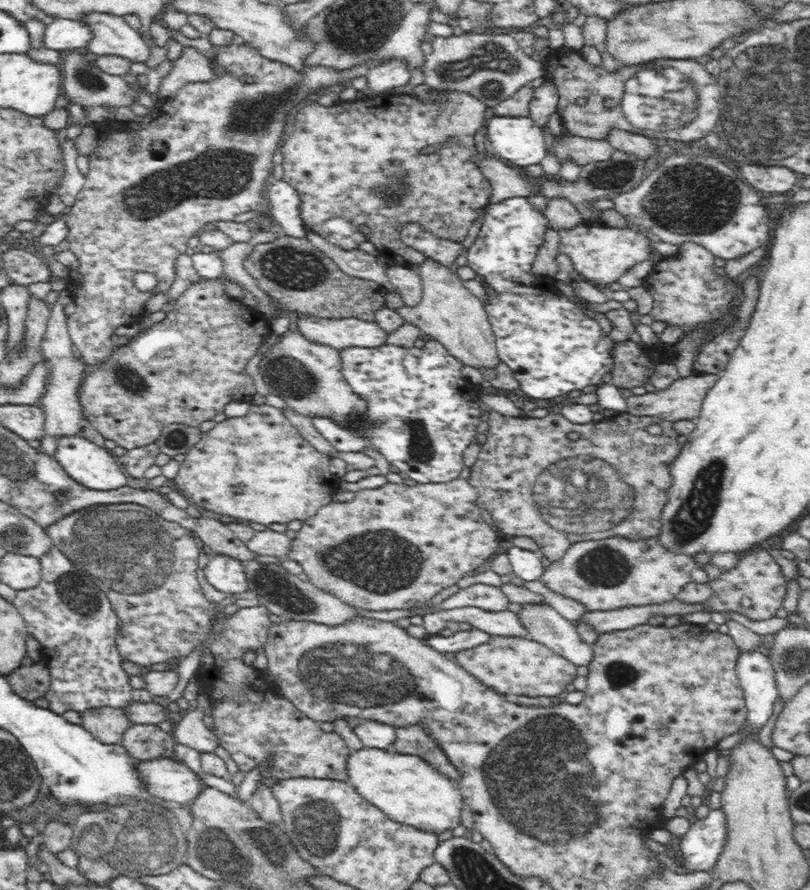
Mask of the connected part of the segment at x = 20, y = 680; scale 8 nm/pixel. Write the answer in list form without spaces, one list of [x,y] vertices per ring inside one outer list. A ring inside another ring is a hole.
[[[41,661],[33,666],[21,666],[5,677],[18,696],[30,701],[44,696],[50,686],[49,670]]]

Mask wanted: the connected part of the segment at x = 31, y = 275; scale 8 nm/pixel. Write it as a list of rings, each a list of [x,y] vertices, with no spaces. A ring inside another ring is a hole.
[[[10,248],[2,253],[2,259],[10,280],[18,284],[46,282],[50,278],[51,269],[34,251]]]

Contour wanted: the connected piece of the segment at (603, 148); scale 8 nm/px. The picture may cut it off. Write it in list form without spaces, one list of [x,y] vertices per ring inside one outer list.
[[[566,134],[563,139],[557,139],[553,150],[560,158],[564,158],[564,162],[566,158],[573,158],[565,165],[582,168],[594,162],[610,160],[615,148],[606,139],[588,139]]]

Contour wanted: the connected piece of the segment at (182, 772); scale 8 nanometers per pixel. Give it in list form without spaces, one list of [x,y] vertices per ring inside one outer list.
[[[175,757],[138,761],[137,770],[145,780],[150,796],[164,801],[190,804],[204,787],[208,787],[198,773]]]

